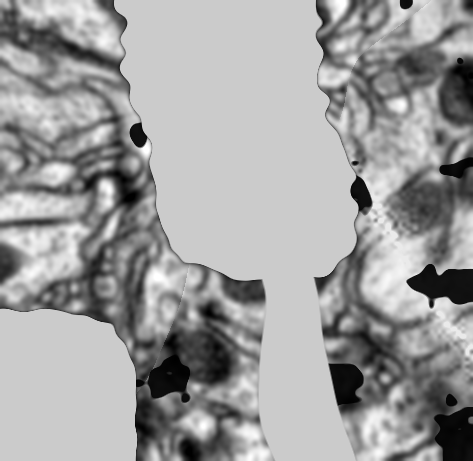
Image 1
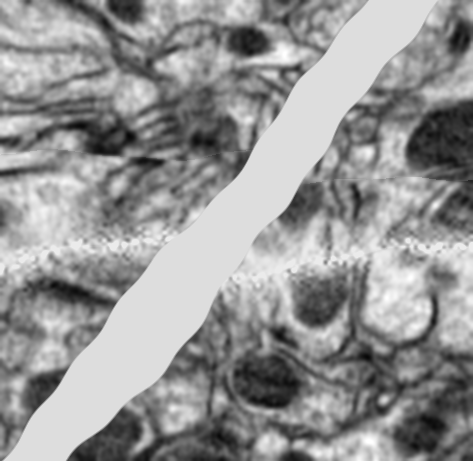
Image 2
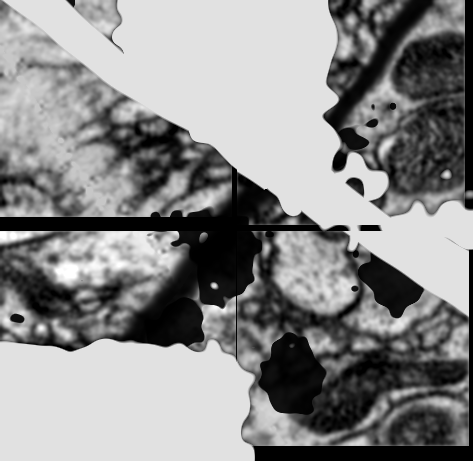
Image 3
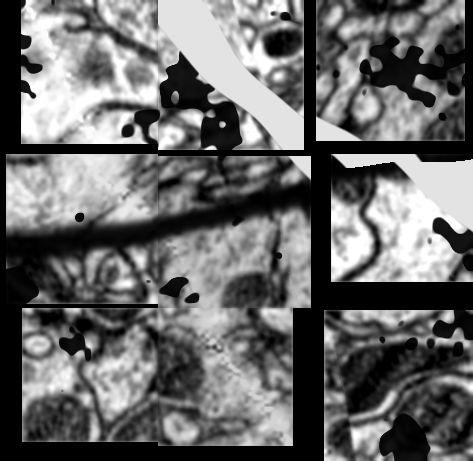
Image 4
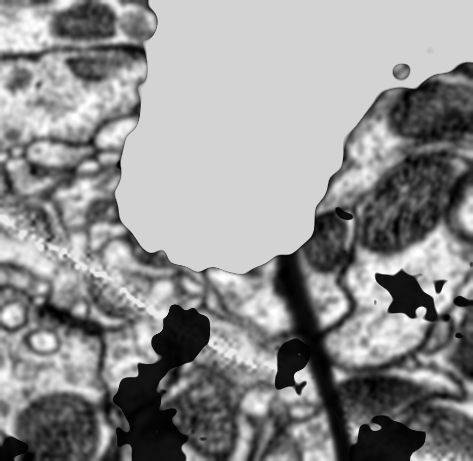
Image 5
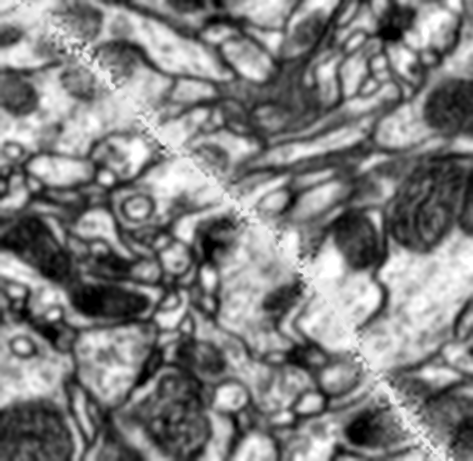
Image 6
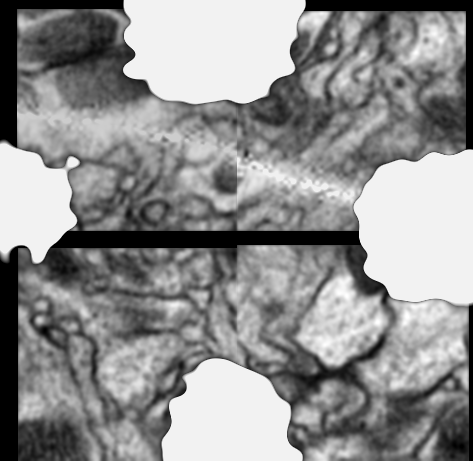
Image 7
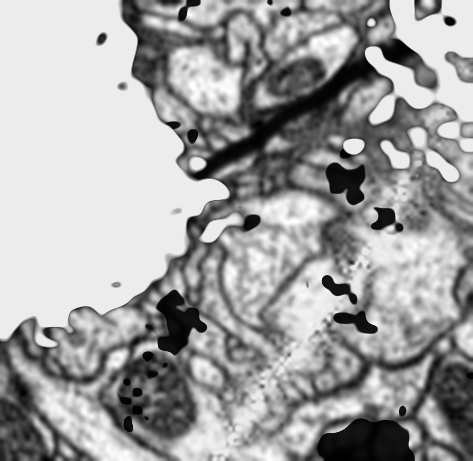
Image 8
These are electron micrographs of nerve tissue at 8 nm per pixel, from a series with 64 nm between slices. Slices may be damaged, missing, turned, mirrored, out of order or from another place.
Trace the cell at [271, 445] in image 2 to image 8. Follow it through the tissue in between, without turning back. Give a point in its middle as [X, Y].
[203, 369]

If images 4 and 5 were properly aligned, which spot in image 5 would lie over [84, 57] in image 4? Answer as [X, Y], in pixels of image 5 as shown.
[82, 16]

